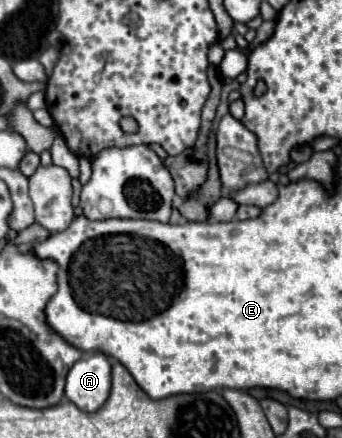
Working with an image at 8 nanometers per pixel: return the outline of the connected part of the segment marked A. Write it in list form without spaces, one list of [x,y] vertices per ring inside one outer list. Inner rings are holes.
[[[90,353],[70,367],[64,395],[78,409],[96,411],[110,395],[110,385],[110,359],[104,353]]]

